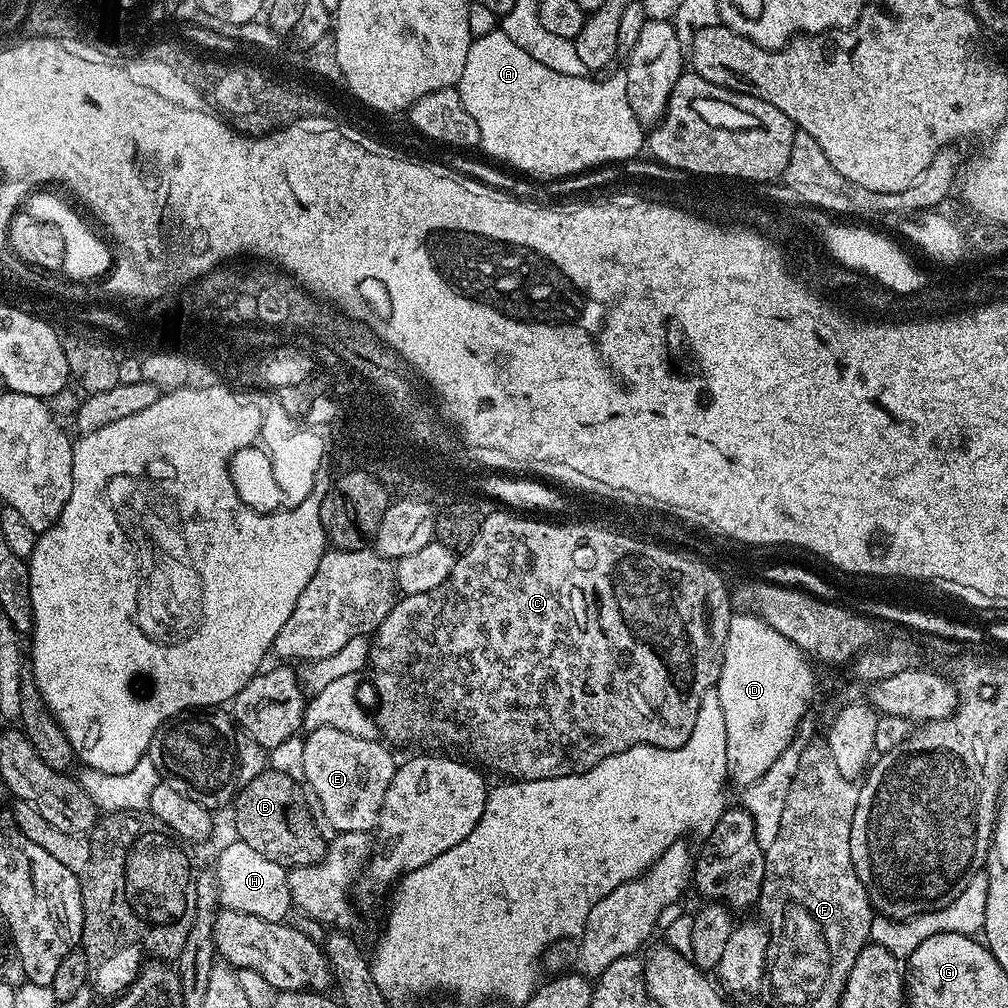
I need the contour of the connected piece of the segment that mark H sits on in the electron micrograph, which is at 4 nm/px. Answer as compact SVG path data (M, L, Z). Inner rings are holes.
M233 839L220 852L216 860L214 875L218 886L218 901L221 909L229 908L242 914L254 914L254 918L266 918L266 922L284 922L294 905L288 885L289 869L278 862L270 862L265 855L258 854L253 847L240 839Z

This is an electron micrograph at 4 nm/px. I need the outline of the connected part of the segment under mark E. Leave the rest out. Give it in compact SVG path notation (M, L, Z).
M334 726L313 728L307 735L304 749L300 752L300 764L304 767L302 780L308 788L312 787L312 792L332 827L331 831L371 833L380 821L382 802L386 798L386 790L390 790L390 782L398 767L398 760L392 757L393 749L385 746L379 739L354 738L354 734L346 734L346 730L334 730Z

